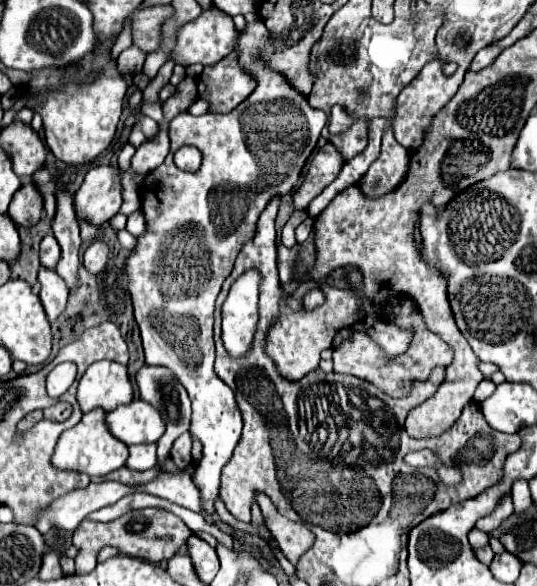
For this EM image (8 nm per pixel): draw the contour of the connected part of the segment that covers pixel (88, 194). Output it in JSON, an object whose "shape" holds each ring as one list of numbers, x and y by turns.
{"shape":[[100,165,86,173,84,183,74,193,74,209,78,217,94,225,110,221,122,205,122,177,120,169]]}

